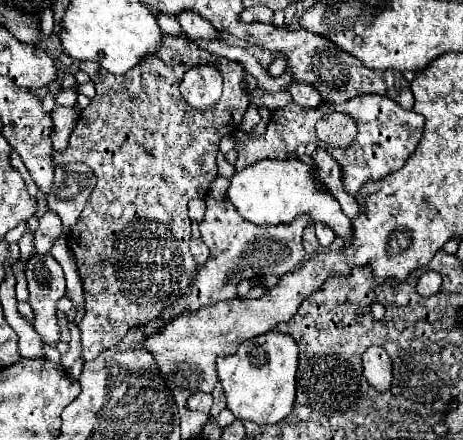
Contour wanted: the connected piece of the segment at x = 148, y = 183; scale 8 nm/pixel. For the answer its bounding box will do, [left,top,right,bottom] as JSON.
[52,35,250,359]

